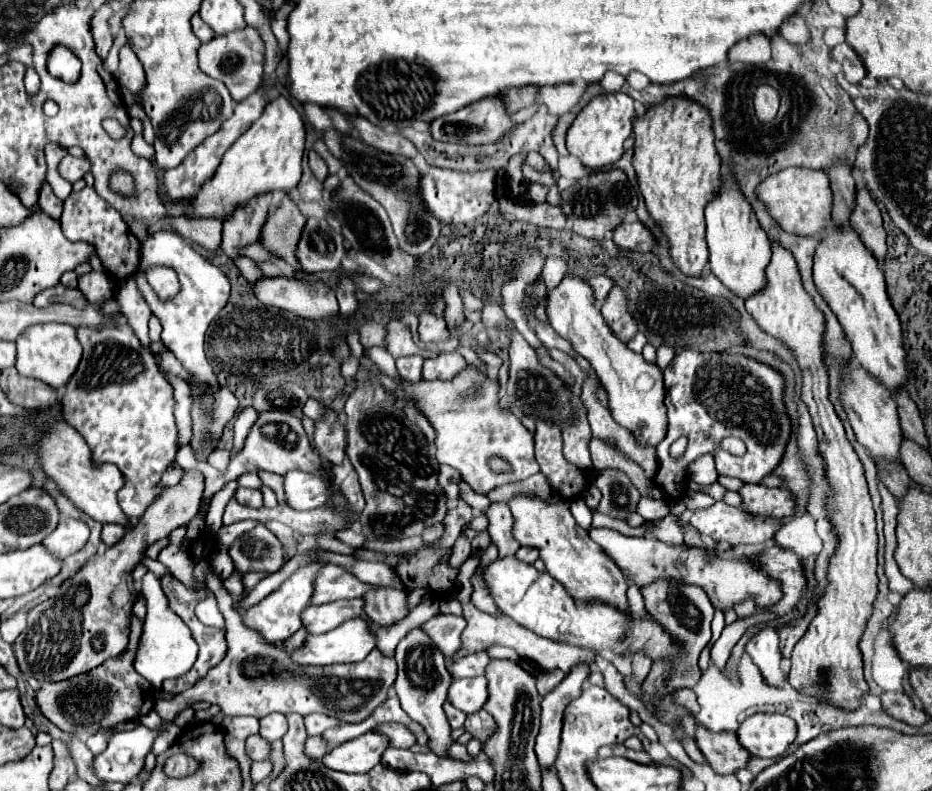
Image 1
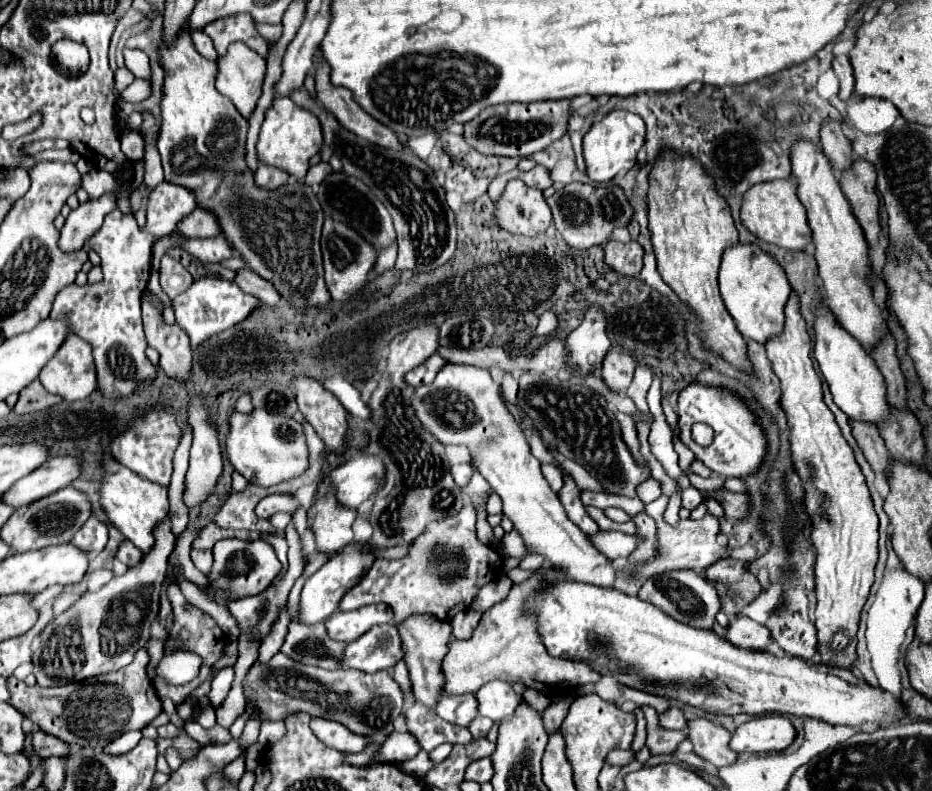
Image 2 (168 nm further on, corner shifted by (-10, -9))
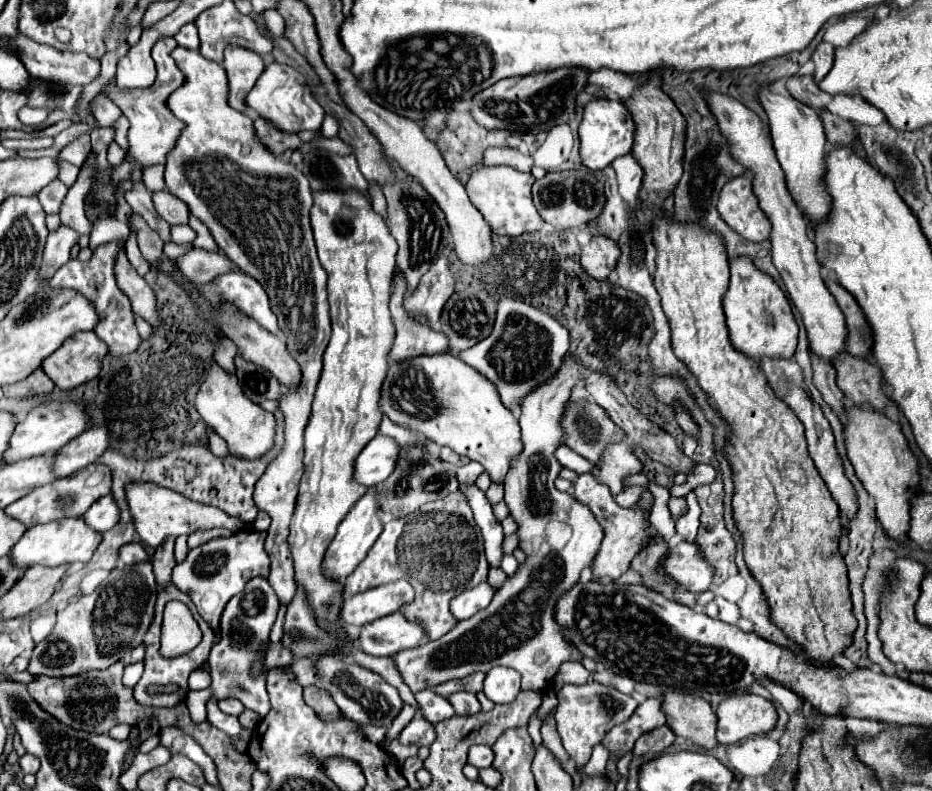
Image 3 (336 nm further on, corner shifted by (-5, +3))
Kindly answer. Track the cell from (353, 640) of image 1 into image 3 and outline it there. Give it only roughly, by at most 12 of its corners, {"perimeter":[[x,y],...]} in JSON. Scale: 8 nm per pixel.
{"perimeter":[[399,612],[363,626],[371,656],[419,646],[425,632]]}

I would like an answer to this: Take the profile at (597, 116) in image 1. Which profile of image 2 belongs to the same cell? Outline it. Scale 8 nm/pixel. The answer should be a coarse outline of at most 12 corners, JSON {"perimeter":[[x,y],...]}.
{"perimeter":[[612,110],[584,134],[594,182],[636,164],[646,124]]}

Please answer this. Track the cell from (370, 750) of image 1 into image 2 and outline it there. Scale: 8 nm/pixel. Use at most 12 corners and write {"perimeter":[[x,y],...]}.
{"perimeter":[[392,732],[372,762],[402,762],[422,748],[410,732]]}

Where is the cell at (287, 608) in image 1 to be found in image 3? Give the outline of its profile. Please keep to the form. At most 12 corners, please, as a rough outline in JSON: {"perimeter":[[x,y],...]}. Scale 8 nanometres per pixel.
{"perimeter":[[373,488],[351,508],[323,558],[345,580],[383,532]]}

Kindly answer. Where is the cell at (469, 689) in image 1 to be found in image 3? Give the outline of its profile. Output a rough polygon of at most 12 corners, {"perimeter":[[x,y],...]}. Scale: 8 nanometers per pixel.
{"perimeter":[[491,668],[483,694],[509,704],[521,690],[513,668]]}

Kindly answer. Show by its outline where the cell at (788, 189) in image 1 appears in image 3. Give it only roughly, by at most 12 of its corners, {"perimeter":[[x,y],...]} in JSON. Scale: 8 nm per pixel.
{"perimeter":[[751,174],[729,180],[717,206],[743,238],[763,242],[771,224]]}

